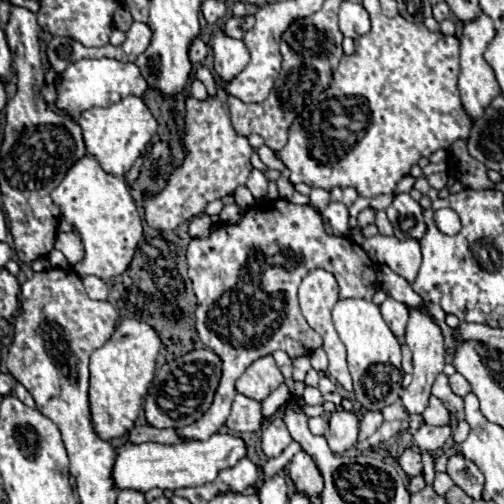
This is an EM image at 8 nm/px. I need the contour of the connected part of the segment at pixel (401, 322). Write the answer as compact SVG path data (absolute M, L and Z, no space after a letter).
M386 298L386 302L380 304L380 310L382 310L382 318L390 326L390 330L398 336L398 340L404 340L404 330L408 322L408 306L404 306L402 302L396 302L394 298Z

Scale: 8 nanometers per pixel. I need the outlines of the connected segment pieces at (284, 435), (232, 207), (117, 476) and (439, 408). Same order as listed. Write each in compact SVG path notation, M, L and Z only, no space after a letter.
M274 418L266 424L262 434L262 450L268 458L276 458L282 454L282 450L292 442L292 436L286 428L286 424L280 418Z
M228 204L224 206L224 210L220 212L220 218L224 224L238 224L242 218L242 208L236 204Z
M214 434L208 440L200 442L180 442L180 444L122 444L116 448L116 464L114 464L114 482L118 488L132 488L140 492L148 492L150 488L162 488L162 490L178 490L178 488L190 488L190 486L204 486L212 482L224 468L232 468L232 464L238 464L246 456L248 448L246 442L240 436L232 434Z
M430 396L430 404L428 404L428 408L424 410L422 416L424 416L426 424L434 424L434 426L450 422L450 412L442 404L442 400L436 398L436 396Z

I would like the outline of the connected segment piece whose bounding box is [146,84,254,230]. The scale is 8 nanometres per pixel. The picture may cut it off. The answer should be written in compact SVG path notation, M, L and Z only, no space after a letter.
M220 84L216 86L216 94L208 96L206 100L186 96L184 110L184 146L188 148L188 156L184 158L184 164L170 174L166 188L156 198L146 198L146 220L156 230L178 228L190 218L200 216L208 202L232 196L238 186L246 184L246 178L252 172L250 156L254 154L254 148L250 146L246 136L236 134L236 130L232 128L228 112L228 94Z

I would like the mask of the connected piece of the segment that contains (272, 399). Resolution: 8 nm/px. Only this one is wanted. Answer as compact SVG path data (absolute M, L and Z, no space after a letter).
M282 384L280 388L276 388L264 402L262 402L262 416L268 420L276 414L276 410L290 398L290 390L286 384Z

